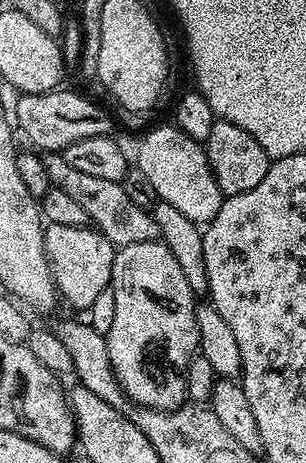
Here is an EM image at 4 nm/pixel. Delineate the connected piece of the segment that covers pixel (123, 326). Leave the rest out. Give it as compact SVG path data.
M160 240L120 246L113 254L111 288L115 295L115 319L109 333L105 334L105 342L121 390L134 405L141 405L144 409L168 413L180 409L187 401L187 371L194 357L198 356L201 336L197 326L198 302L179 263L175 263L175 255L171 255Z

